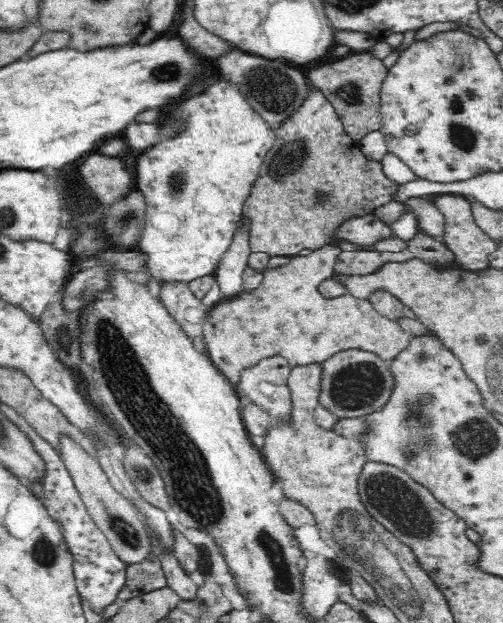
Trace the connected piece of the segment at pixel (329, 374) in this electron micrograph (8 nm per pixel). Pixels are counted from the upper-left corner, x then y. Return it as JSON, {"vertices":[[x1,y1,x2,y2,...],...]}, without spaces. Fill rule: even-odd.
{"vertices":[[350,348,335,353,321,365,319,405,329,410,336,418,340,418,332,430,340,436,362,439,369,427,365,416,382,408,390,398,395,382,388,362,373,352]]}

